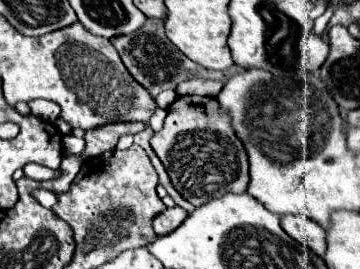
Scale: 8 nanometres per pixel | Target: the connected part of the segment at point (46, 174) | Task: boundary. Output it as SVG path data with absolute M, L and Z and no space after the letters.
M27 164L23 170L25 170L25 176L27 176L27 178L37 180L37 182L53 180L53 178L59 178L59 176L63 174L61 170L51 170L51 168L41 166L41 164Z

